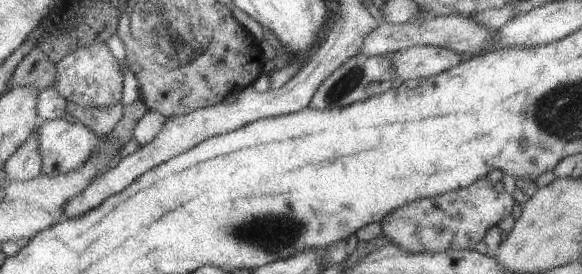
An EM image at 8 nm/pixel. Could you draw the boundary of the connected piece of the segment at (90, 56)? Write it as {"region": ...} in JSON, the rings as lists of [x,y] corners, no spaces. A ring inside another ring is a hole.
{"region":[[[102,42],[91,43],[76,48],[55,63],[56,75],[53,88],[65,97],[68,103],[77,106],[99,107],[113,106],[121,101],[122,72],[118,60],[111,54],[110,48]]]}

